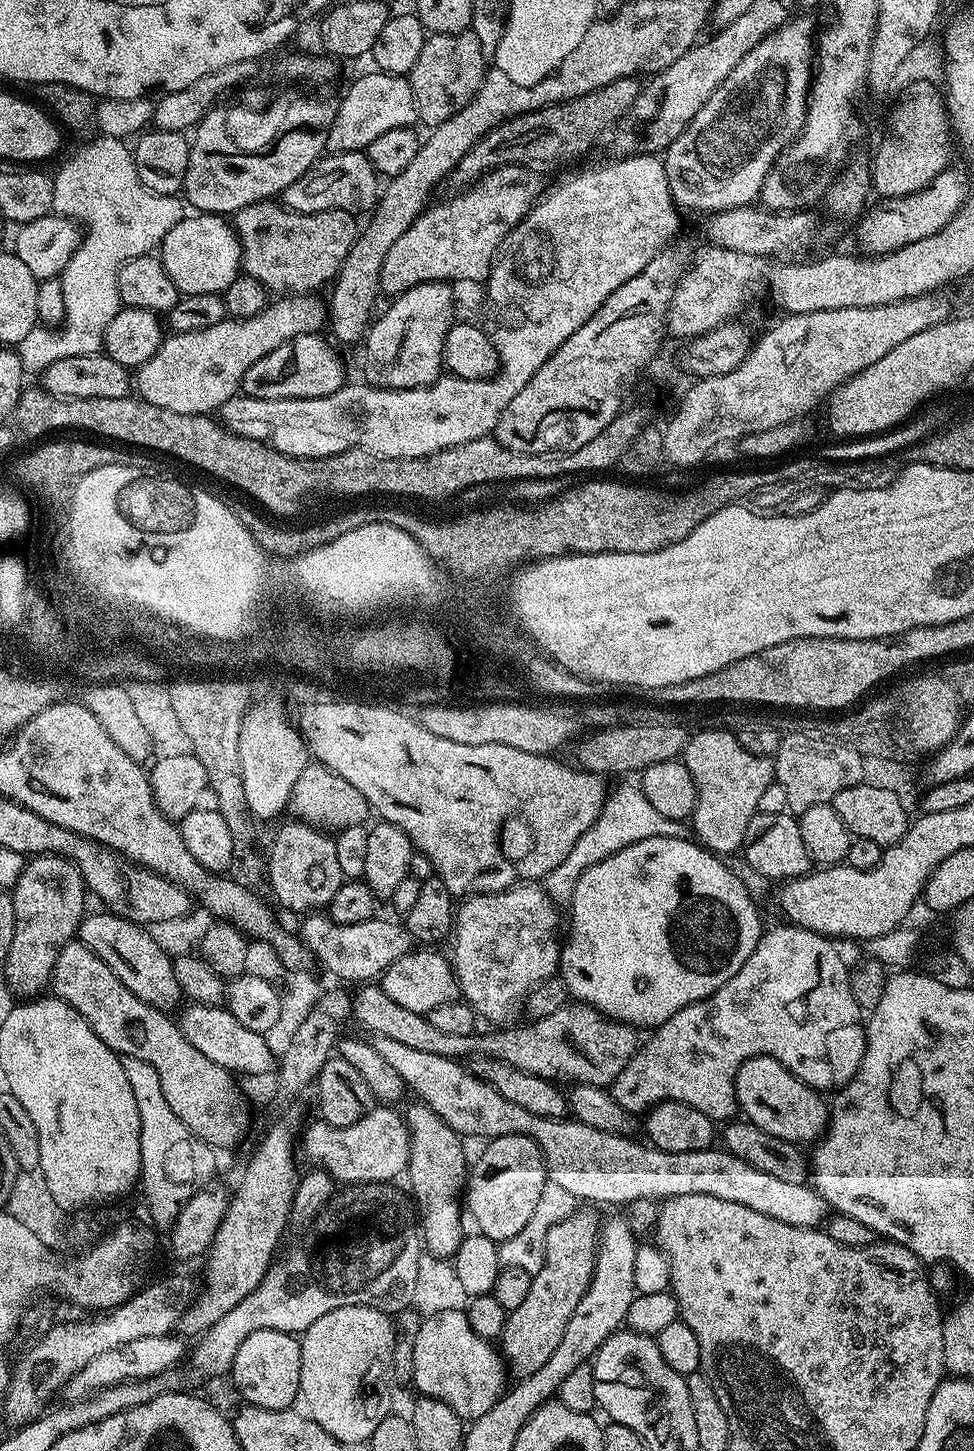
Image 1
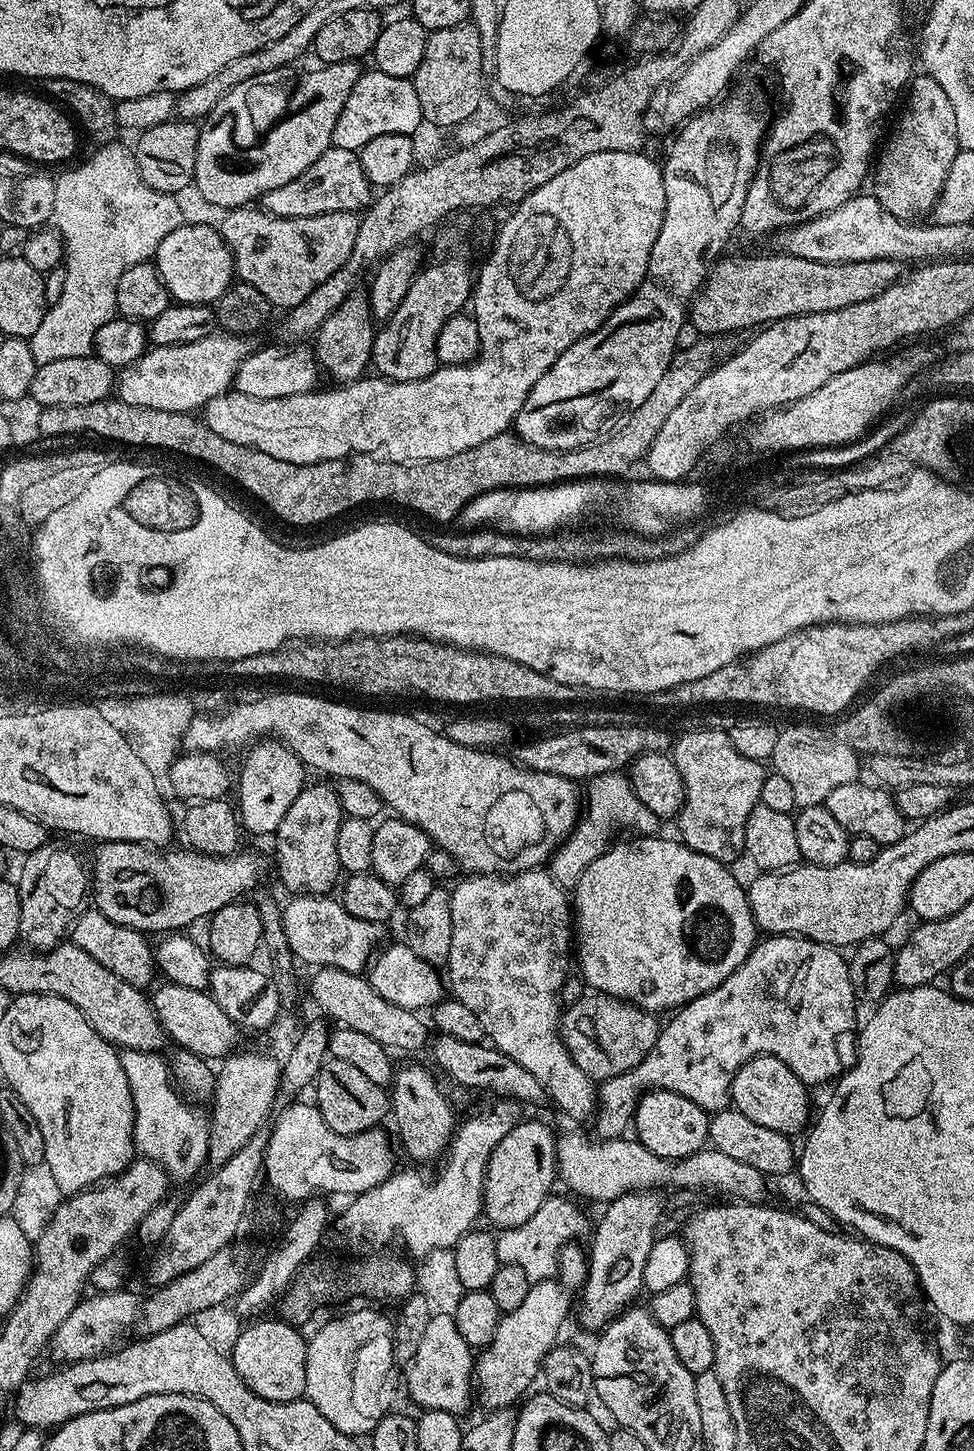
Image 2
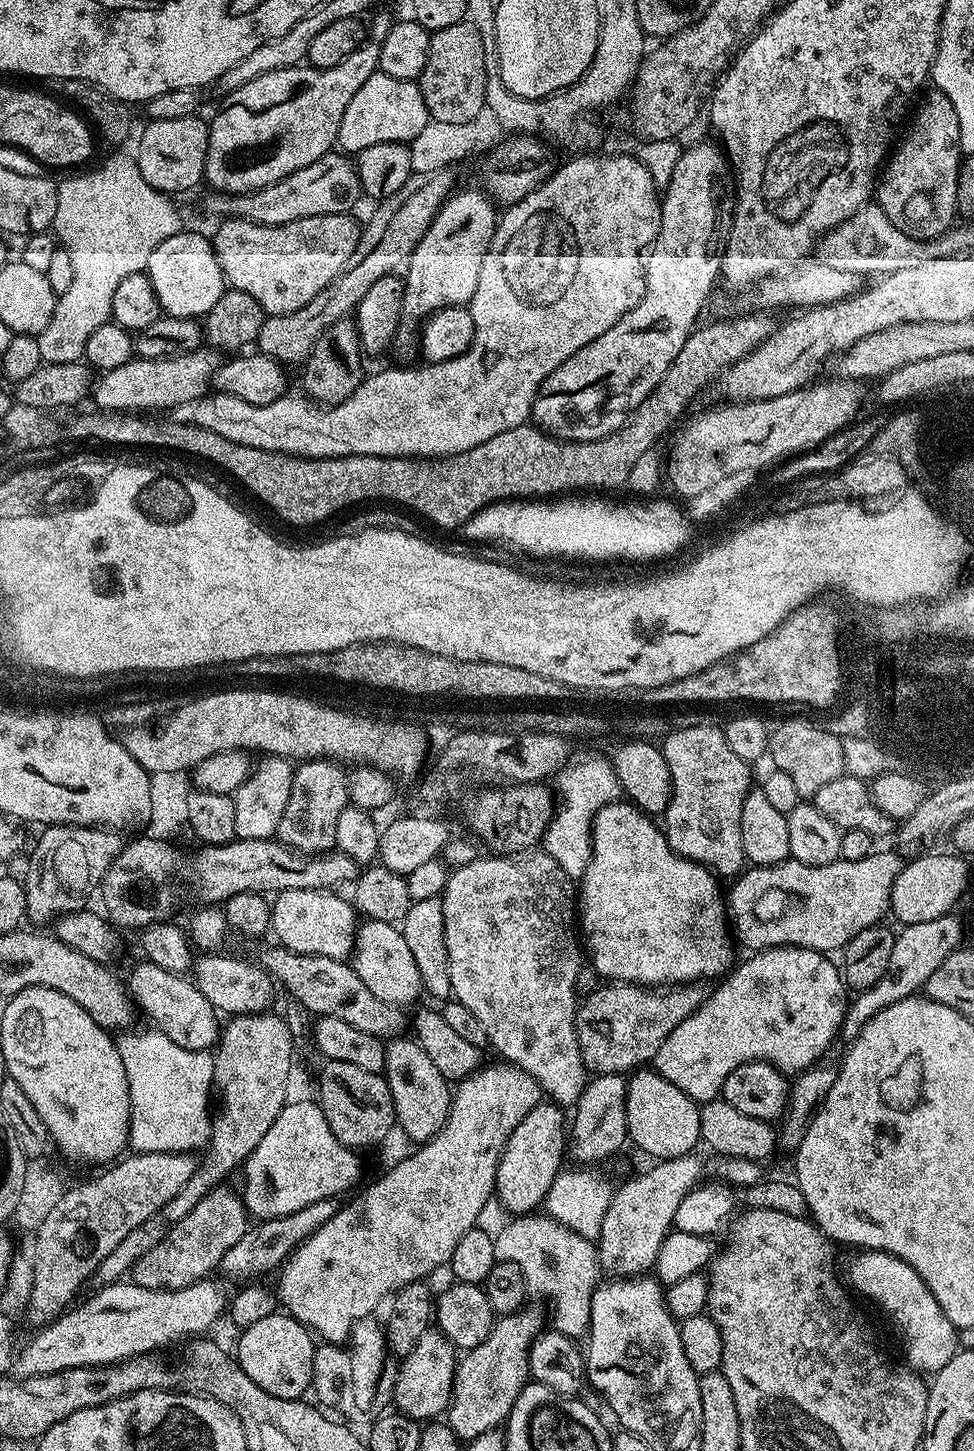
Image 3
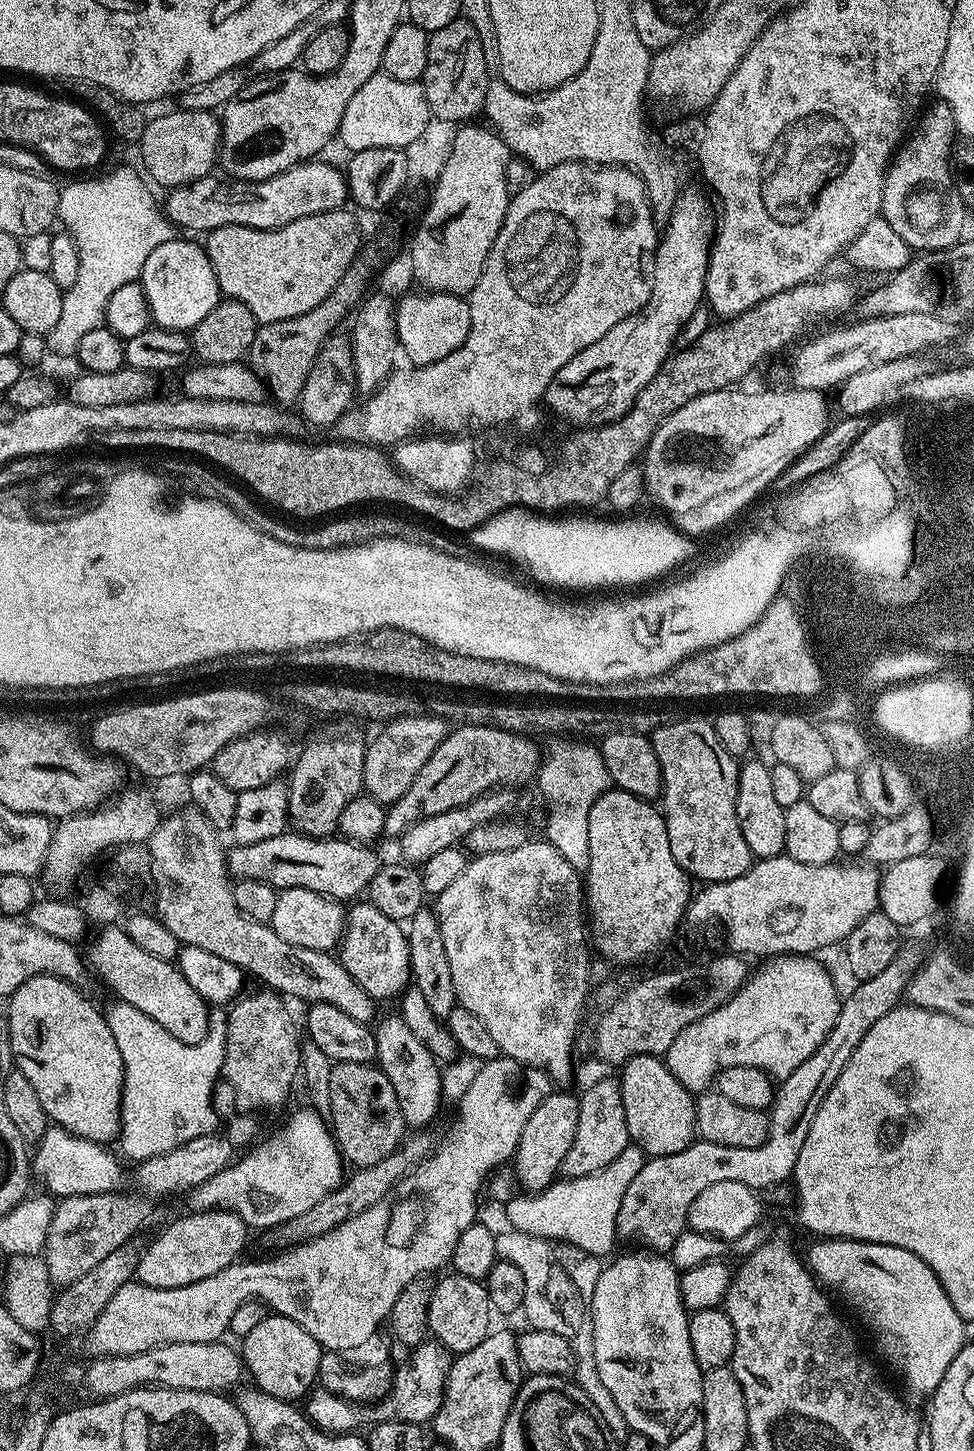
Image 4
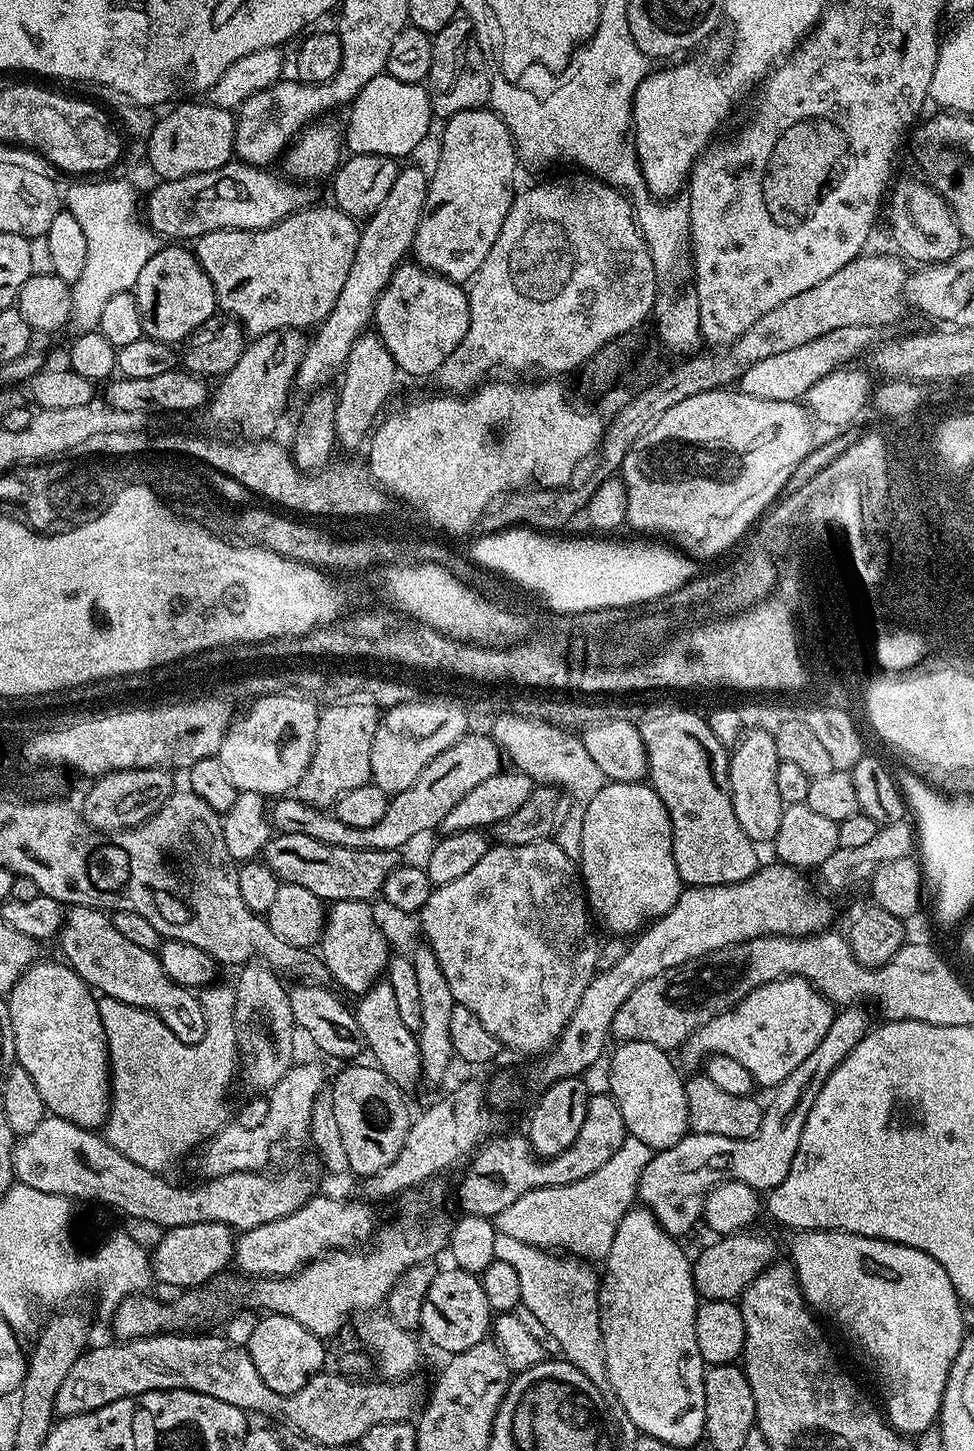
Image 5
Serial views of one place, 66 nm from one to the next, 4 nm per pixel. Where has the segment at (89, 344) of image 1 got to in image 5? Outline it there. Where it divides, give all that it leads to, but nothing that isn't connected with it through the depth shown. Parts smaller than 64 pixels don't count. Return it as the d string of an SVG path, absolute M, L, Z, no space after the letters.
M92 178L89 184L72 184L66 188L66 210L70 214L74 214L74 218L78 218L79 225L82 226L83 233L86 234L86 250L88 251L88 257L86 258L86 267L82 269L82 274L72 283L72 319L70 321L70 328L73 333L79 334L81 332L94 332L99 329L100 319L102 318L102 306L106 306L106 302L109 298L114 298L114 294L122 294L123 292L131 292L136 287L138 282L138 274L142 274L142 266L146 266L148 256L142 254L141 256L116 256L128 243L132 240L132 235L136 232L136 227L142 224L141 217L138 215L138 204L136 208L136 192L127 184L124 180L104 180L108 178Z

